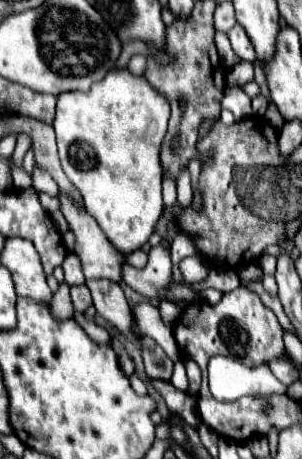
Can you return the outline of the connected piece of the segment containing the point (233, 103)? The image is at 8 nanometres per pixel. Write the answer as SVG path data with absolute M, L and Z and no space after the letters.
M230 87L224 93L224 101L222 107L232 111L232 115L236 117L236 121L240 119L248 119L252 117L252 107L250 107L250 97L240 89L240 87Z

